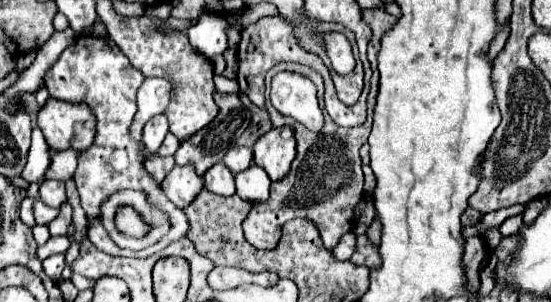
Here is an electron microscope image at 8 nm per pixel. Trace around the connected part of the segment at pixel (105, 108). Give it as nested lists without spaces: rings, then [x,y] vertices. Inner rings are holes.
[[[96,35],[76,37],[74,43],[64,49],[60,59],[46,73],[46,89],[50,91],[50,97],[62,99],[62,101],[84,101],[92,107],[92,111],[98,119],[98,133],[96,133],[94,145],[90,145],[86,151],[78,153],[78,167],[74,173],[74,181],[76,181],[76,187],[80,193],[80,199],[82,199],[82,207],[84,207],[88,219],[92,219],[92,225],[88,229],[90,241],[102,253],[108,253],[114,257],[150,257],[150,255],[162,251],[164,247],[168,247],[170,243],[186,237],[186,233],[190,231],[186,213],[180,207],[176,207],[162,193],[160,183],[150,179],[150,175],[144,167],[144,159],[146,159],[144,143],[134,141],[130,137],[130,125],[138,111],[136,93],[138,93],[142,81],[144,81],[144,75],[138,69],[130,67],[128,57],[120,51],[120,47],[110,37],[96,37]],[[126,187],[144,189],[148,193],[150,201],[154,205],[158,205],[160,209],[168,211],[172,217],[170,233],[166,237],[162,237],[158,243],[154,243],[152,247],[142,249],[142,251],[116,247],[112,243],[112,239],[108,237],[108,233],[104,231],[104,227],[100,225],[100,221],[96,221],[96,217],[100,213],[98,207],[100,207],[102,199],[106,199],[110,193],[114,193],[118,189],[126,189]]]

